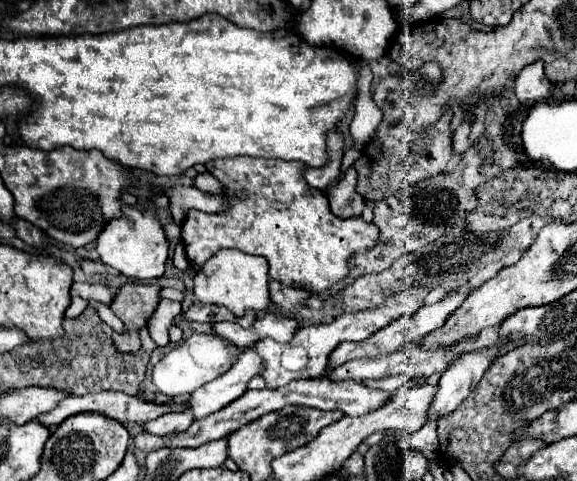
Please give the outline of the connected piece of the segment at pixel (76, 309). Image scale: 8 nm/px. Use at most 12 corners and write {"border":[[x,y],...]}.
{"border":[[73,297],[67,317],[79,317],[87,307],[85,299]]}

